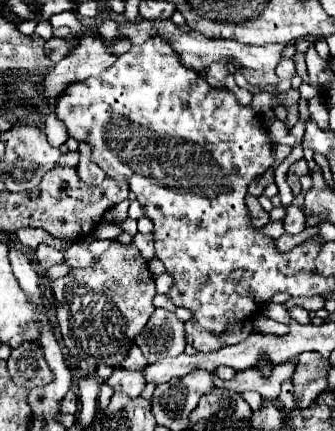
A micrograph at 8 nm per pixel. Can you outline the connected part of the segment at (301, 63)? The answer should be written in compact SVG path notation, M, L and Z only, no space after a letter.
M297 53L294 55L292 59L295 63L297 74L300 75L302 78L302 83L309 84L309 78L307 74L307 65L305 62L305 54Z

